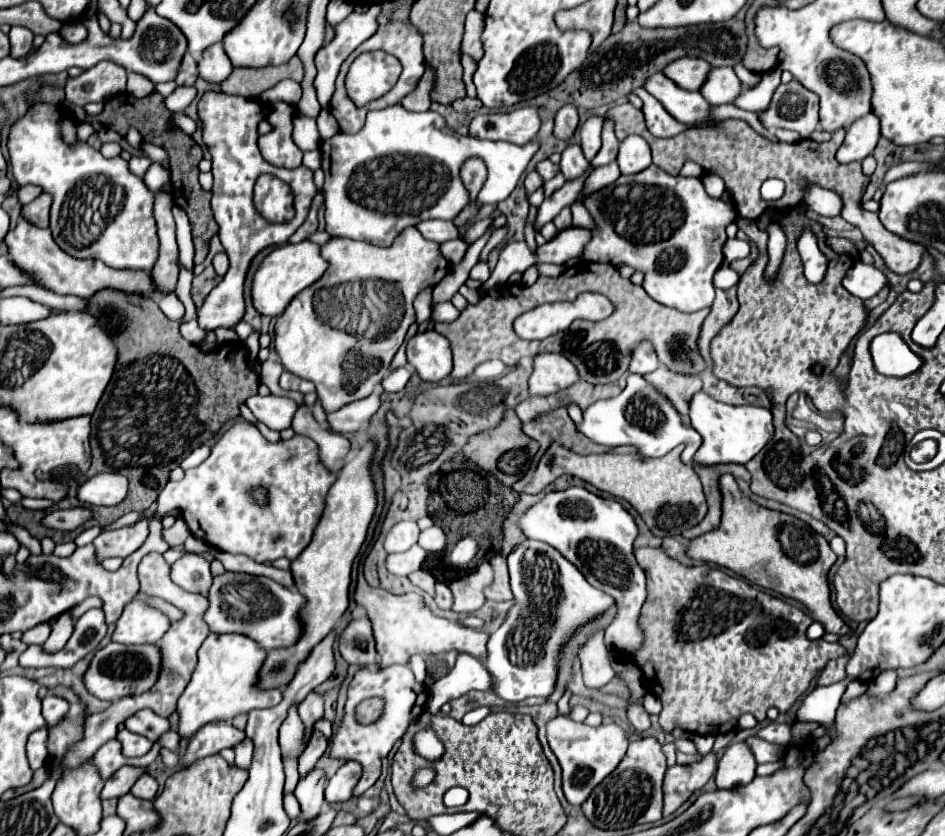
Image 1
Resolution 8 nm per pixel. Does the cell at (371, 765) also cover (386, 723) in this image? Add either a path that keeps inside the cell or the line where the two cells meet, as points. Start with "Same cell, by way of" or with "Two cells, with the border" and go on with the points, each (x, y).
Same cell, by way of (374, 744)

